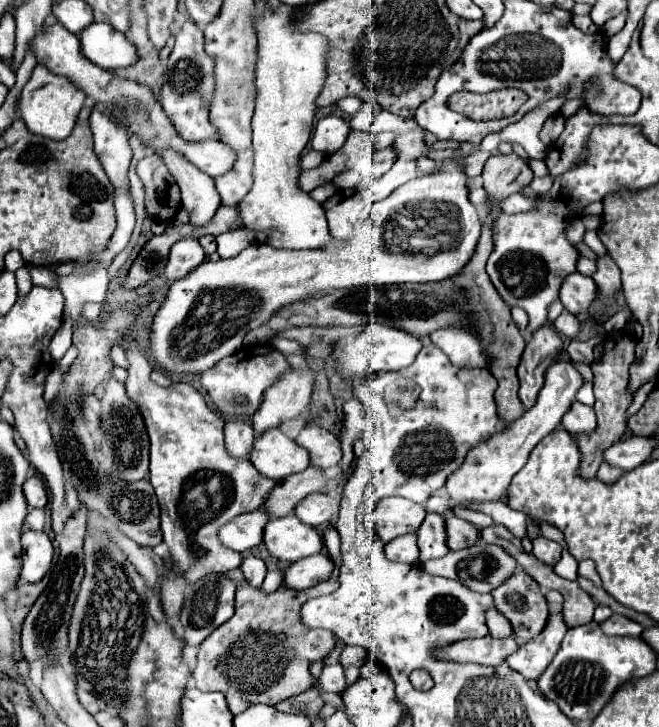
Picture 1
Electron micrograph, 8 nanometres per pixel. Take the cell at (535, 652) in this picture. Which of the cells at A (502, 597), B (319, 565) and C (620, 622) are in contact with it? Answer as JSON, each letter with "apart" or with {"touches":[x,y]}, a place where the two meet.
{"A":{"touches":[538,633]},"B":"apart","C":"apart"}

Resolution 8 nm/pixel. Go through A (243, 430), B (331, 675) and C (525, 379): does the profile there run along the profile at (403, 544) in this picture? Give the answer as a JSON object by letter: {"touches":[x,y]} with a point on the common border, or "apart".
{"A":"apart","B":"apart","C":"apart"}

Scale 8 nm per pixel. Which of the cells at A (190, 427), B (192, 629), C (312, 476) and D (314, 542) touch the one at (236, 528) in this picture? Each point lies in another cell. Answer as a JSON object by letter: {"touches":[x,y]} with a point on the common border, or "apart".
{"A":{"touches":[225,524]},"B":"apart","C":{"touches":[265,512]},"D":{"touches":[263,529]}}

